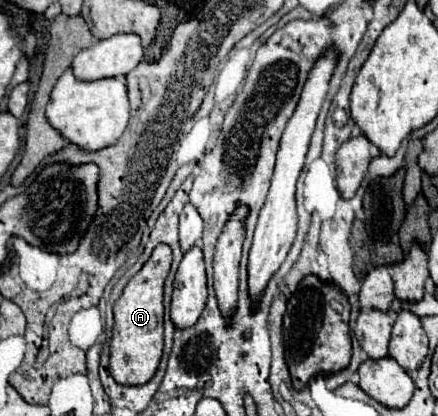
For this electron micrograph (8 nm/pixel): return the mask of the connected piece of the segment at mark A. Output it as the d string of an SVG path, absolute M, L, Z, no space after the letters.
M157 245L149 261L133 275L123 289L123 295L115 301L115 325L111 337L111 363L109 371L121 385L143 385L147 383L161 361L163 351L163 283L171 267L169 245Z

